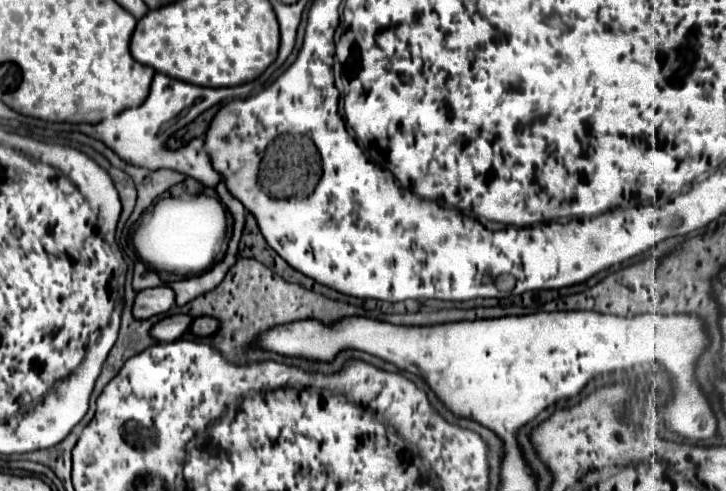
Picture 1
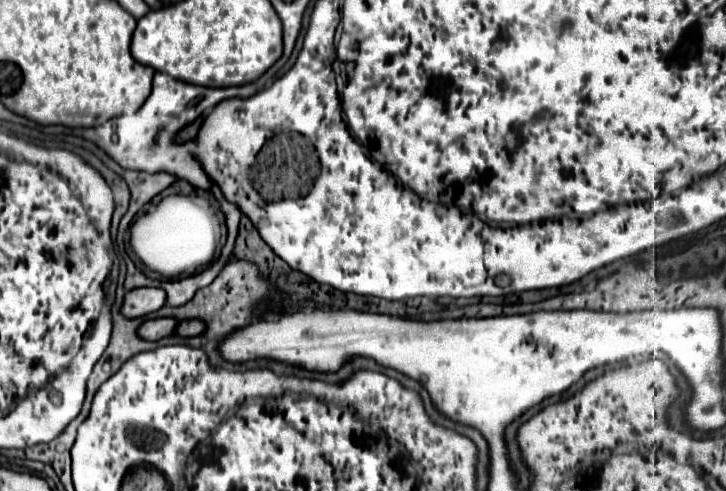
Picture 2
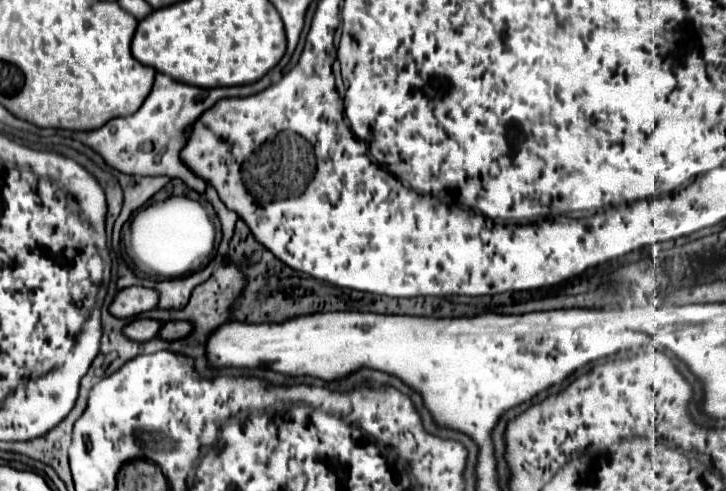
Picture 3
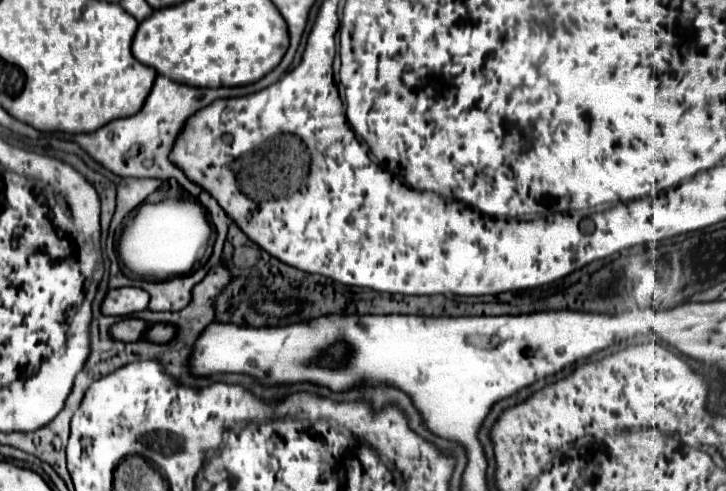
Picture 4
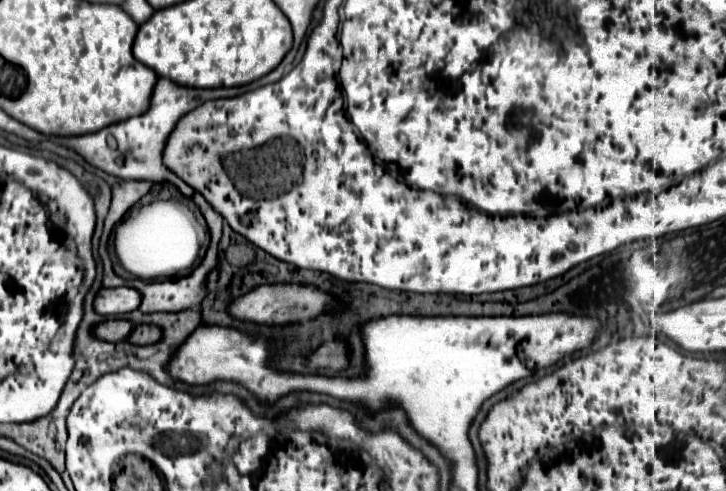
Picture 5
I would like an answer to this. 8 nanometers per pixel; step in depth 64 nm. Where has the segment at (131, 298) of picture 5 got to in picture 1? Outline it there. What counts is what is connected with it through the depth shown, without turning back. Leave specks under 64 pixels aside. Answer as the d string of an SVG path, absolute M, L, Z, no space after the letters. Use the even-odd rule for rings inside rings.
M168 286L146 288L146 290L136 292L134 304L132 304L132 314L134 314L134 318L144 320L144 318L170 310L172 304L174 304L174 294Z

